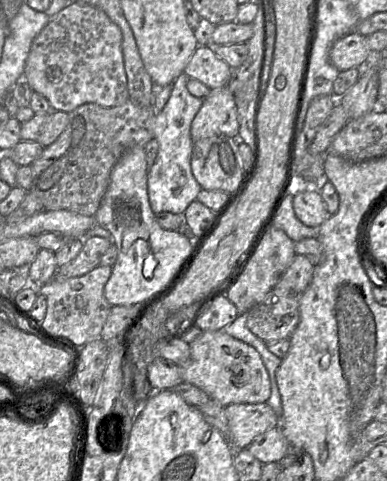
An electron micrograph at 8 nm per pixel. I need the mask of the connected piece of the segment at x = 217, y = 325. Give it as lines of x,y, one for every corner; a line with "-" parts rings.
219,293
207,300
197,311
195,323
205,331
222,330
238,317
236,306
226,293

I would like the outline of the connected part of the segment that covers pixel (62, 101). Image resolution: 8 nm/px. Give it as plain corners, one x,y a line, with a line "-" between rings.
70,2
50,17
33,40
22,80
43,95
53,111
69,113
84,103
104,107
124,104
129,98
119,27
101,9

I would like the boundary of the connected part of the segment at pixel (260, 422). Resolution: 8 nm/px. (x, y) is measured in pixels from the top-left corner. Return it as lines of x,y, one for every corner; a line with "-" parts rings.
266,402
229,404
225,406
225,414
232,433
233,451
247,448
256,436
279,425
279,417

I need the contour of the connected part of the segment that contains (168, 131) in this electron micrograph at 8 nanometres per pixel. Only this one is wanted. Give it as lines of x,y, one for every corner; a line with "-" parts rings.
182,72
172,86
155,87
154,85
154,105
157,115
154,121
153,138
157,140
159,150
147,175
148,198
154,213
184,214
185,209
197,199
202,189
191,170
193,141
190,128
193,118
203,103
203,98
195,97
188,91
186,87
188,78

